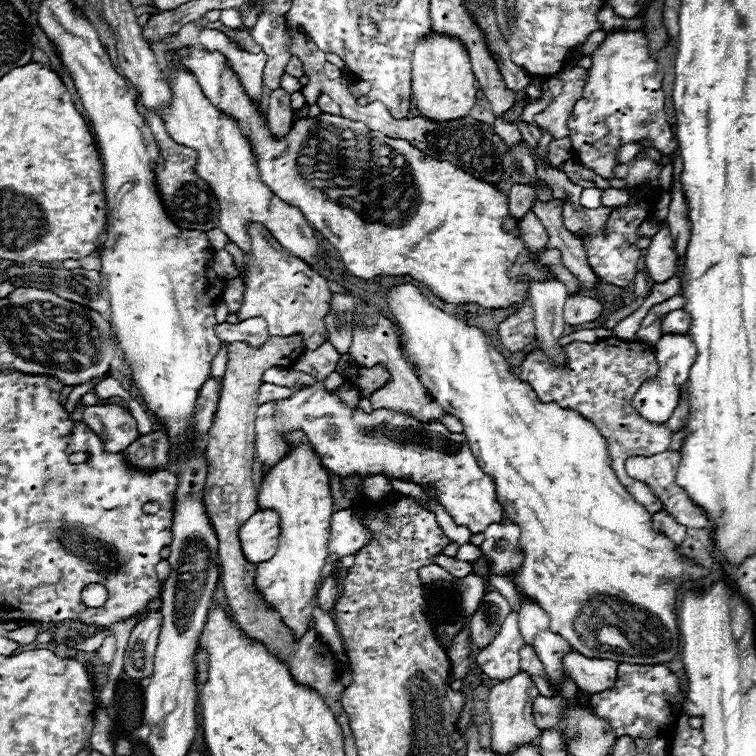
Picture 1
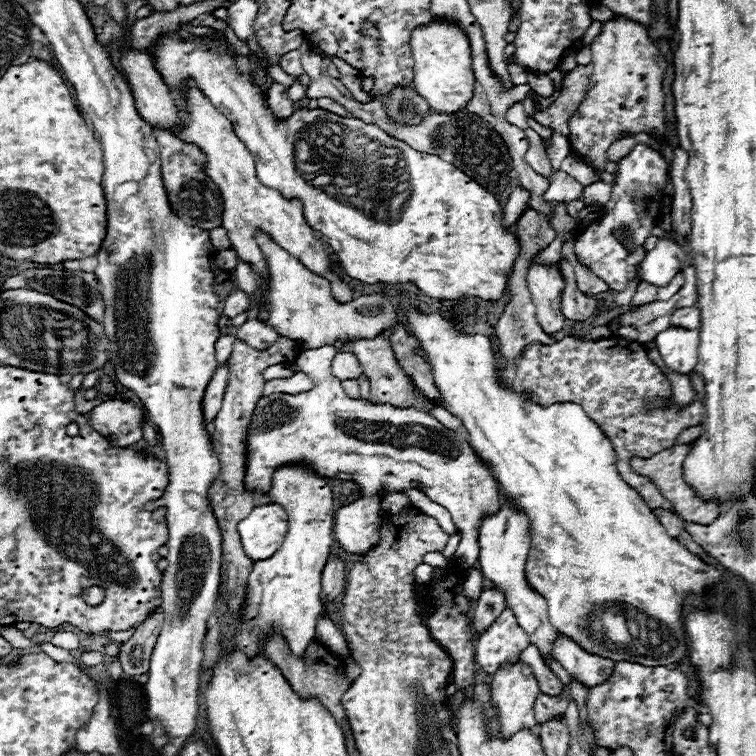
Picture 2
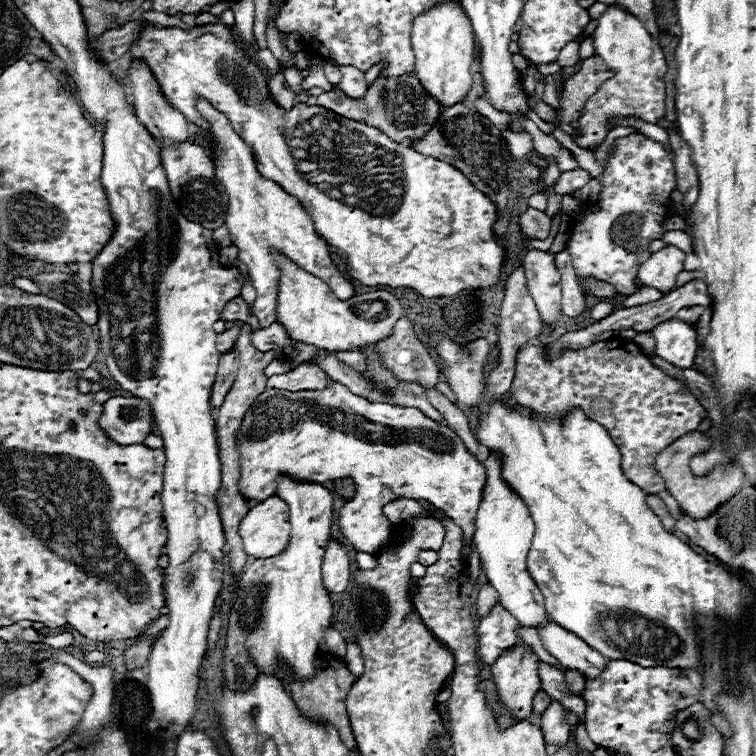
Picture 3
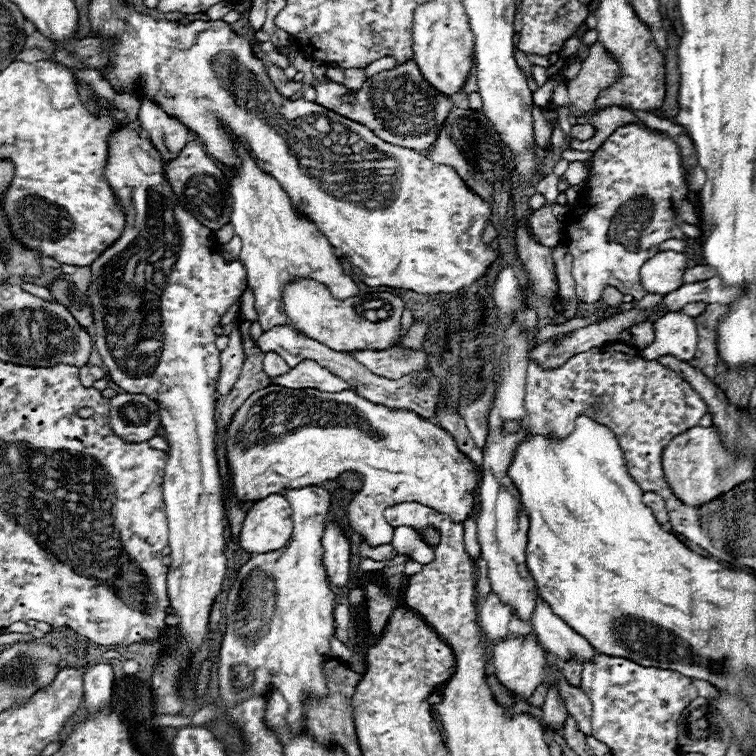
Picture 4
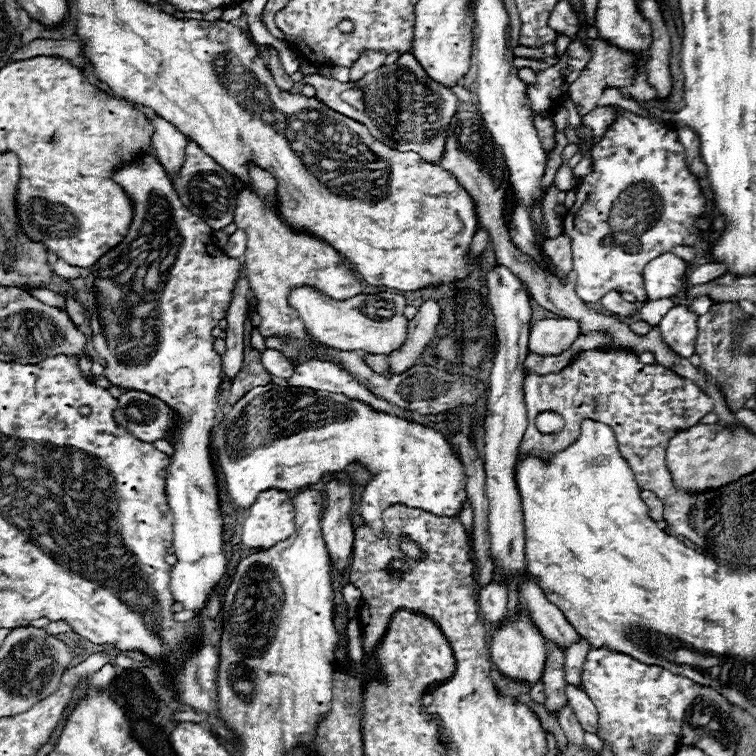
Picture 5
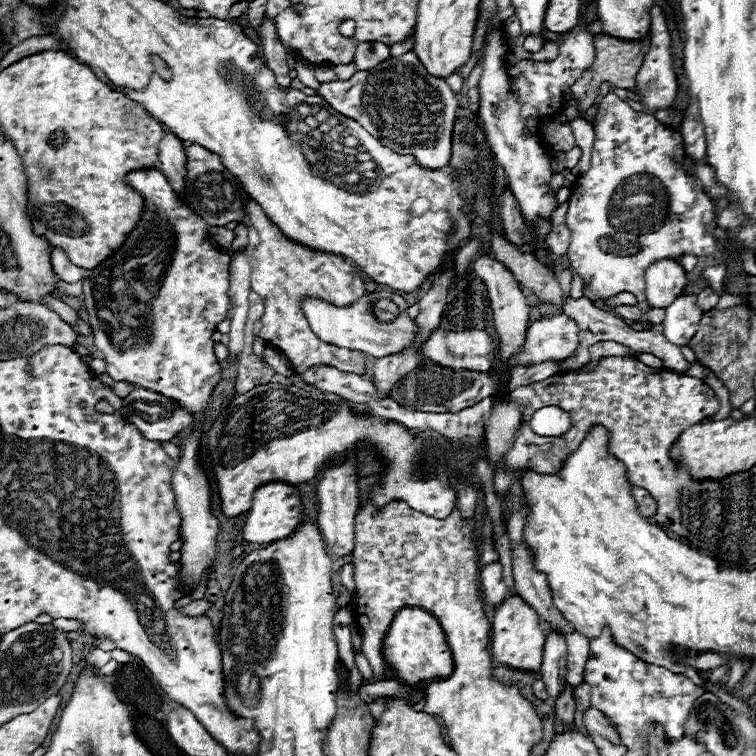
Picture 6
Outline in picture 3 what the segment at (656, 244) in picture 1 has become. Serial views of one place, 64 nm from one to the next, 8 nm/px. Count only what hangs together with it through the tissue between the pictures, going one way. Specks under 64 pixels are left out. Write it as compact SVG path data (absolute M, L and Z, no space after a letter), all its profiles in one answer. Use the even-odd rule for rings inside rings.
M664 246L658 252L654 252L644 264L638 268L638 280L644 286L658 288L660 292L668 292L676 276L684 270L684 258L686 254L676 246Z

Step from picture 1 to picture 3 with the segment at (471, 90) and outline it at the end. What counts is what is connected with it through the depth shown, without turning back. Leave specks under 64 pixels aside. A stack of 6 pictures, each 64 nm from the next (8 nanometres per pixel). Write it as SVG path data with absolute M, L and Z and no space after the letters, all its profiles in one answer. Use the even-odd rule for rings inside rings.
M458 2L432 6L424 16L416 18L412 26L412 50L416 56L416 78L440 106L452 108L468 96L474 72L474 32Z

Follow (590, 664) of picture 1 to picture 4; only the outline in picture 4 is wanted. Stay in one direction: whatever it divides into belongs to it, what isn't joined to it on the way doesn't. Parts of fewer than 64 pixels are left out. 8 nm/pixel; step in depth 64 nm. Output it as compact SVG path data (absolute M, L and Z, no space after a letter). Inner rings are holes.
M540 598L540 604L536 604L536 612L534 612L530 624L534 626L542 648L546 652L556 654L564 662L576 658L582 664L586 664L588 660L592 660L596 656L596 650L588 644L588 640L584 640L580 634L576 634L572 628L568 628L568 624L564 624L564 620L560 620L556 614L552 614L552 610L548 608L548 604L542 598Z

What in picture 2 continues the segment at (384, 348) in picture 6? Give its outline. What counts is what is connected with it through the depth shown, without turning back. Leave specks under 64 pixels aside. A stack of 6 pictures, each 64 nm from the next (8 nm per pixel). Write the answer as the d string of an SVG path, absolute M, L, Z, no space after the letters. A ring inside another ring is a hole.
M258 230L256 242L264 254L266 270L270 272L270 286L262 290L258 284L254 296L250 298L250 308L230 320L230 324L244 324L248 320L248 312L252 308L260 308L268 304L268 324L290 340L300 340L304 348L320 348L324 344L334 344L334 340L354 338L376 338L380 332L388 330L396 318L396 308L382 294L360 296L348 304L338 304L330 294L330 282L314 272L310 272L298 258L290 256L284 248L280 248L266 232Z

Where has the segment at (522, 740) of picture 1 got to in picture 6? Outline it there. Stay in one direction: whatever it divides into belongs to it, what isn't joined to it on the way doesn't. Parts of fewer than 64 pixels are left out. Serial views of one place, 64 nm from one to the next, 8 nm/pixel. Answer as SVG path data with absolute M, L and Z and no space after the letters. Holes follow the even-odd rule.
M510 596L502 602L502 606L496 610L492 628L494 628L492 630L492 658L494 658L494 662L498 662L502 666L510 666L514 670L540 672L546 632L540 624L540 618L536 616L536 612L520 596Z

